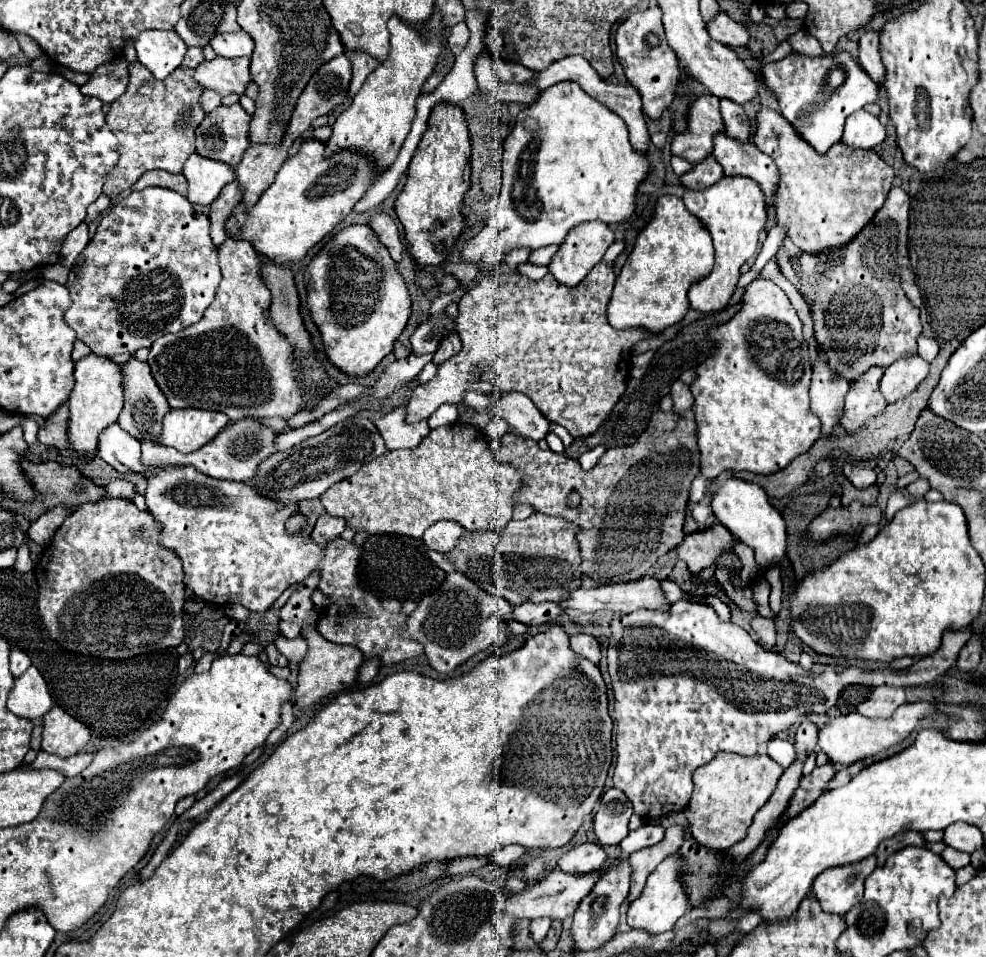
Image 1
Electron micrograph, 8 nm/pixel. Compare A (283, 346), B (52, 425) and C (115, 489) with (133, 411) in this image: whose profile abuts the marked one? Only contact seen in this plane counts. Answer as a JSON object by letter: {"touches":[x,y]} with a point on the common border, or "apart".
{"A":{"touches":[157,385]},"B":"apart","C":"apart"}

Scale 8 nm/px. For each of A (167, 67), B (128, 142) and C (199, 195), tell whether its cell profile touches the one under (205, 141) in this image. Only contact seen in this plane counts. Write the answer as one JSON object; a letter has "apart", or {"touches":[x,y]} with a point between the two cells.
{"A":"apart","B":{"touches":[195,133]},"C":{"touches":[215,160]}}

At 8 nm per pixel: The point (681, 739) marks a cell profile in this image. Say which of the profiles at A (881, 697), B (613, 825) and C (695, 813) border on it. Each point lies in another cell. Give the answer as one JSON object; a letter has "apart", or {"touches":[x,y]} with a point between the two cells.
{"A":{"touches":[889,686]},"B":{"touches":[626,797]},"C":{"touches":[708,762]}}

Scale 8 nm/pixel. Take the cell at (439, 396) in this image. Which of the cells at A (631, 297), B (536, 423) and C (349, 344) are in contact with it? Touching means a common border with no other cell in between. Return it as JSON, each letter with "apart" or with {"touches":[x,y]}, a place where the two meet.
{"A":{"touches":[607,317]},"B":{"touches":[531,400]},"C":"apart"}

